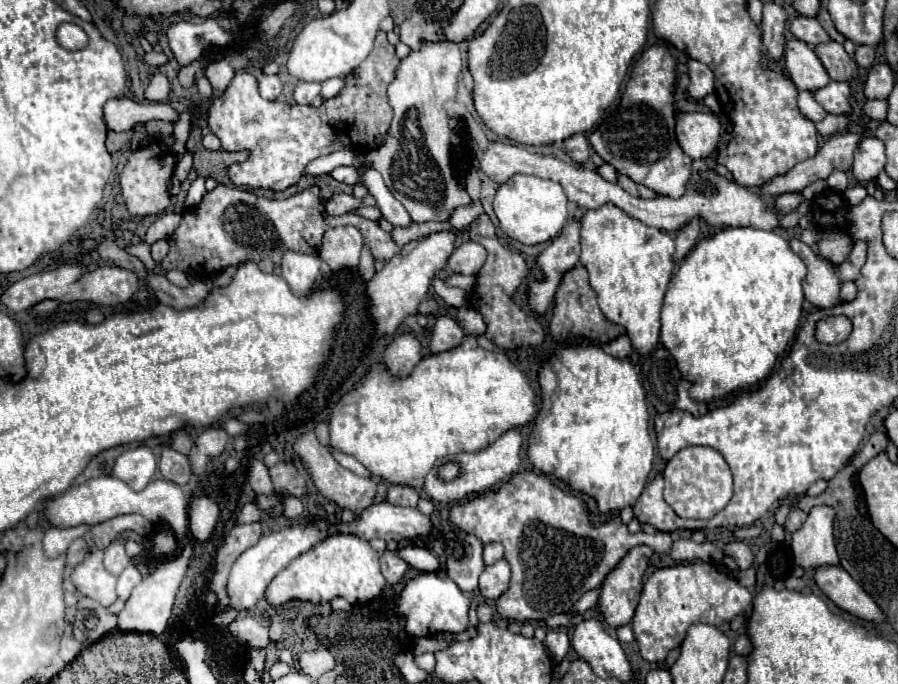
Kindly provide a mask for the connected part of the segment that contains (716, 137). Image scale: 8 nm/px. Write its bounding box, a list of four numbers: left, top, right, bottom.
[676,112,720,160]

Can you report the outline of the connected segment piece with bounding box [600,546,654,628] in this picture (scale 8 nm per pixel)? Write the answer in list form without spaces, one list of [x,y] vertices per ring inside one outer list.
[[[636,546],[606,576],[600,592],[600,612],[610,628],[626,626],[634,618],[642,592],[642,576],[652,554],[652,548]]]

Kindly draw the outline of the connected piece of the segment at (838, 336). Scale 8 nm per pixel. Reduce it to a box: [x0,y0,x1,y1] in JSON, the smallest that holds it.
[816,316,852,344]

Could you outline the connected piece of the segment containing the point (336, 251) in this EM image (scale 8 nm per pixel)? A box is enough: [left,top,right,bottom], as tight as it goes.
[318,226,362,270]

